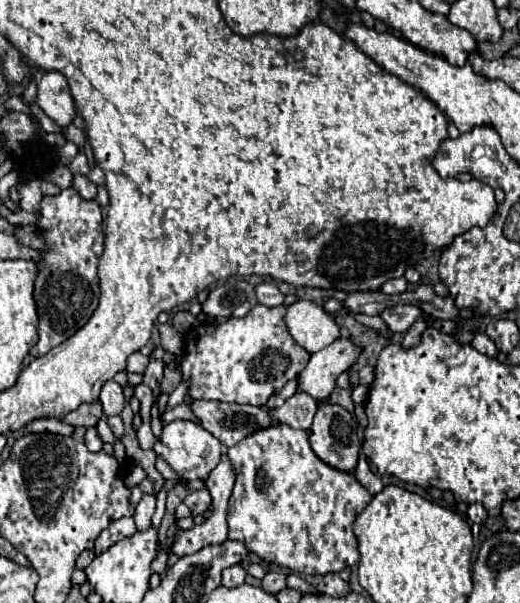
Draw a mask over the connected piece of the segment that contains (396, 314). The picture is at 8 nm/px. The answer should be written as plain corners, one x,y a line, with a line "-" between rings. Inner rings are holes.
397,304
395,308
387,308
387,312
381,312
381,318
391,332
407,332
409,326
423,316
425,314
411,304

